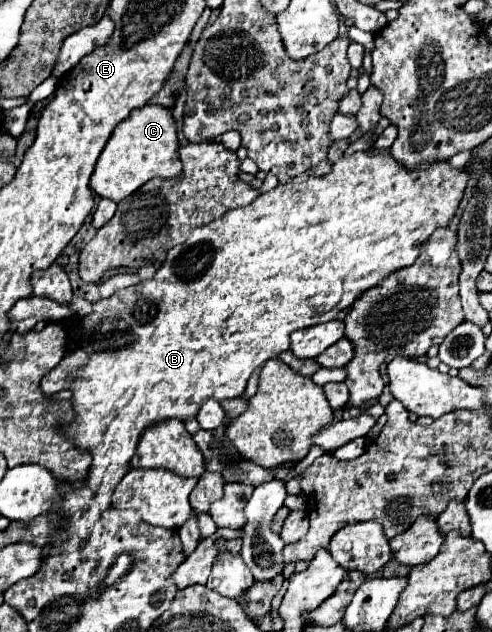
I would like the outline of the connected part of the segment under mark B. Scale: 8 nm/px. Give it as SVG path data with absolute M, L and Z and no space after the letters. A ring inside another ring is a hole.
M355 152L353 156L341 156L333 164L331 172L327 172L323 176L311 176L305 182L279 184L273 190L259 194L249 206L235 208L235 210L219 216L217 220L209 222L207 226L195 228L185 244L179 244L179 246L169 250L167 260L161 264L161 268L157 270L153 280L143 280L131 288L119 290L111 298L103 298L103 300L95 302L93 314L85 316L81 322L81 340L83 340L83 348L89 352L89 362L73 374L71 386L69 386L69 390L73 392L71 402L73 402L73 410L75 410L75 422L63 426L67 436L75 442L77 448L93 454L93 466L89 470L89 476L87 476L87 482L83 488L75 488L75 486L71 486L71 482L63 484L65 500L53 514L71 516L69 526L63 530L55 530L55 534L53 534L55 542L49 548L45 548L45 552L49 552L55 544L69 540L73 536L79 536L81 540L85 540L89 536L93 520L97 520L103 514L103 510L111 508L113 490L121 482L121 478L127 474L131 456L137 448L141 432L147 426L161 422L161 420L169 420L169 418L187 420L191 416L197 416L199 406L205 398L215 398L219 402L229 400L229 398L239 398L245 392L247 380L255 368L263 366L269 358L277 358L281 352L289 350L289 334L291 332L295 332L299 328L309 328L309 326L315 326L321 322L335 320L345 308L349 308L357 298L361 298L363 292L379 286L381 280L387 278L389 274L393 274L395 270L411 266L419 256L421 244L433 234L433 230L439 226L449 226L449 222L453 220L457 206L463 198L463 190L467 188L467 180L469 180L467 168L453 168L453 166L449 166L449 162L423 162L415 170L407 170L405 166L401 166L391 156L391 152Z

